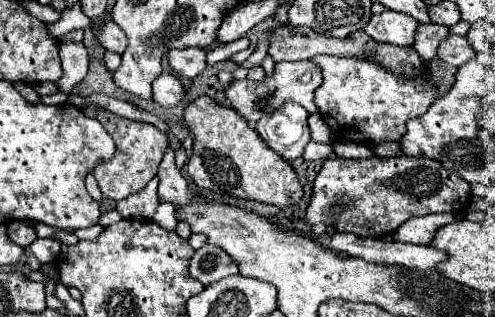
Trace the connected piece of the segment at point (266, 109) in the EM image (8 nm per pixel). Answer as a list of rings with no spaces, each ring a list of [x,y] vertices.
[[[281,61],[275,65],[275,73],[271,77],[265,77],[263,83],[255,83],[249,79],[233,81],[225,89],[225,95],[227,95],[229,105],[247,121],[257,121],[257,119],[261,119],[261,115],[273,113],[285,101],[297,101],[309,113],[317,113],[319,109],[313,101],[313,93],[321,85],[321,81],[323,81],[323,73],[321,73],[321,67],[317,63],[313,63],[313,61],[295,61],[295,63]]]

